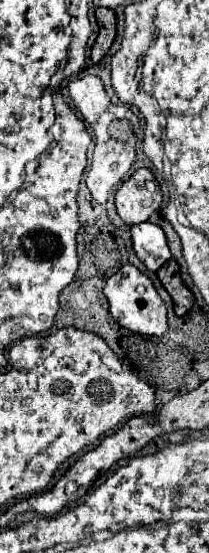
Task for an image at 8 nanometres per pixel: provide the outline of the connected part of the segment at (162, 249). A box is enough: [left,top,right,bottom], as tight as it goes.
[132,221,170,271]

